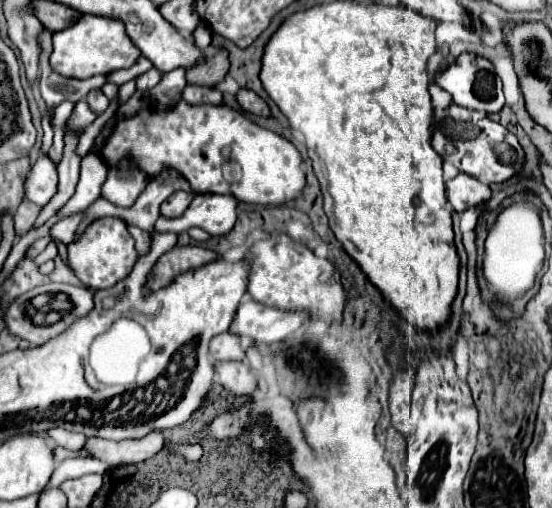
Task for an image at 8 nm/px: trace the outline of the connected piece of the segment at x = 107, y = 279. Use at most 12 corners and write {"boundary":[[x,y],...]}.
{"boundary":[[95,219],[67,245],[83,285],[109,289],[139,257],[125,221]]}

